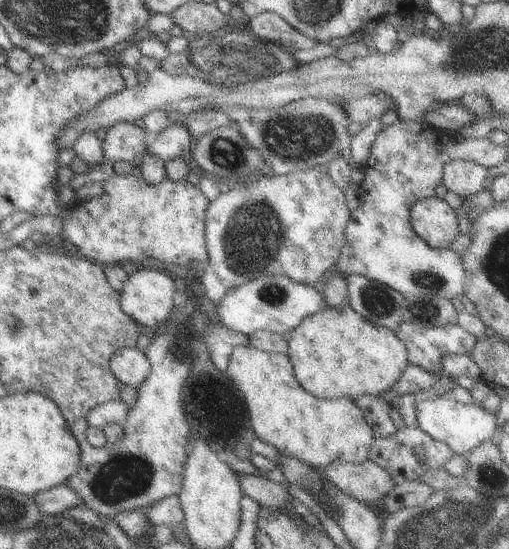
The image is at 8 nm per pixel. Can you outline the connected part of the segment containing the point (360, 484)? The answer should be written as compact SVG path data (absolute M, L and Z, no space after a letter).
M339 459L327 466L323 473L342 493L367 505L375 501L377 505L382 505L384 498L395 486L387 471L370 460L351 464Z

